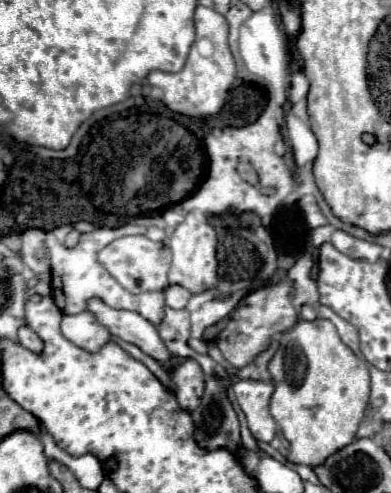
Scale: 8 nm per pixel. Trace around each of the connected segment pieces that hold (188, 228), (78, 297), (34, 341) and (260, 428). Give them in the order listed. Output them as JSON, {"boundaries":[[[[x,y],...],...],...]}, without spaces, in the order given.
{"boundaries":[[[[187,215],[185,221],[169,237],[169,249],[173,253],[173,265],[169,271],[169,287],[181,285],[191,291],[191,295],[201,293],[203,289],[219,281],[217,275],[217,233],[215,229],[197,215]]],[[[123,225],[117,229],[109,229],[109,227],[99,227],[91,233],[83,233],[79,243],[75,247],[65,247],[57,241],[49,241],[49,255],[51,255],[51,293],[53,293],[53,301],[59,307],[61,313],[71,315],[71,313],[79,313],[87,309],[87,301],[91,299],[101,299],[105,305],[113,307],[113,309],[123,309],[123,311],[135,311],[141,317],[145,317],[149,323],[153,323],[157,327],[157,323],[163,321],[163,305],[165,305],[165,295],[159,291],[149,291],[149,293],[139,293],[133,295],[129,291],[125,291],[109,273],[107,269],[99,263],[97,253],[109,245],[113,239],[125,237],[125,235],[141,235],[147,233],[145,227],[139,225]]],[[[21,327],[21,329],[19,329],[19,343],[21,343],[23,347],[27,347],[29,351],[37,353],[37,355],[43,351],[43,341],[41,341],[39,335],[37,335],[35,331],[31,331],[29,327]]],[[[237,381],[233,385],[237,403],[247,417],[251,435],[257,441],[271,441],[277,433],[277,425],[269,415],[269,399],[275,389],[271,381]]]]}

